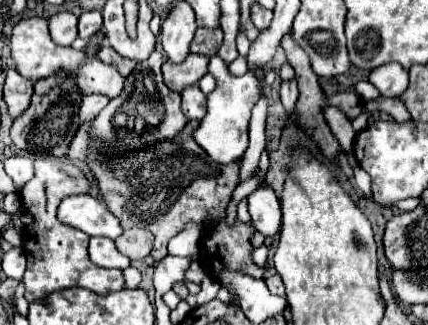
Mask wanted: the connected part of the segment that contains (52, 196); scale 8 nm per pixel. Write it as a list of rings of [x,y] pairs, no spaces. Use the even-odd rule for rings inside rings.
[[[35,154],[34,176],[32,180],[26,182],[20,194],[24,210],[34,216],[34,224],[24,230],[24,252],[28,258],[24,274],[24,288],[26,288],[24,298],[28,302],[42,302],[46,294],[74,286],[90,288],[98,294],[124,288],[124,278],[120,270],[108,270],[92,264],[86,252],[88,234],[76,228],[64,228],[64,224],[54,222],[54,214],[60,200],[68,194],[84,194],[84,192],[88,192],[88,180],[76,166],[72,166],[69,159]]]

